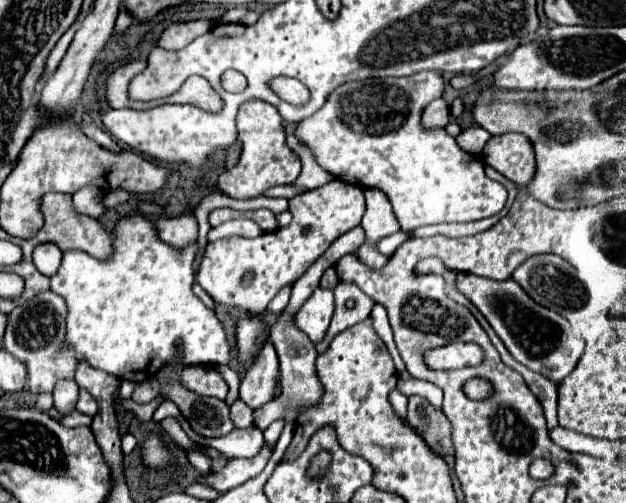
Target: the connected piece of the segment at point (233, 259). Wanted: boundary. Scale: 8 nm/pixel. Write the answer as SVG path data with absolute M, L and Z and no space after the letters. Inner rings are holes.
M334 178L328 185L300 193L298 197L290 199L288 211L294 215L294 219L284 229L265 232L254 239L234 236L206 245L200 267L196 271L196 281L216 303L230 305L248 313L262 313L282 287L298 281L298 277L318 257L322 257L324 251L340 235L348 233L360 223L364 215L364 195L360 187ZM304 229L308 229L308 233L304 233ZM246 271L256 273L254 281L248 287L244 287L240 281Z

